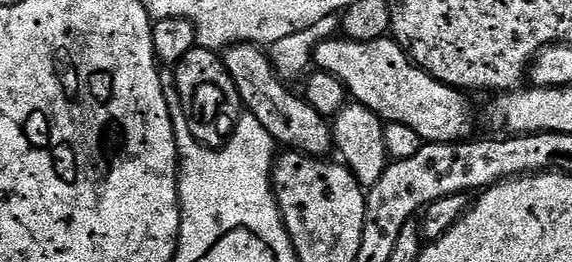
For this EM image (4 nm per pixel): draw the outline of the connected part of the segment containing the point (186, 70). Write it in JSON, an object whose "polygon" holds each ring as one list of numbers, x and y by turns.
{"polygon":[[195,48,177,63,175,73,175,94,181,99,181,107,191,128,191,136,195,136,195,140,199,140,204,146,224,146,232,138,243,113,239,88,235,88,235,80,229,75,224,57,216,50]]}

